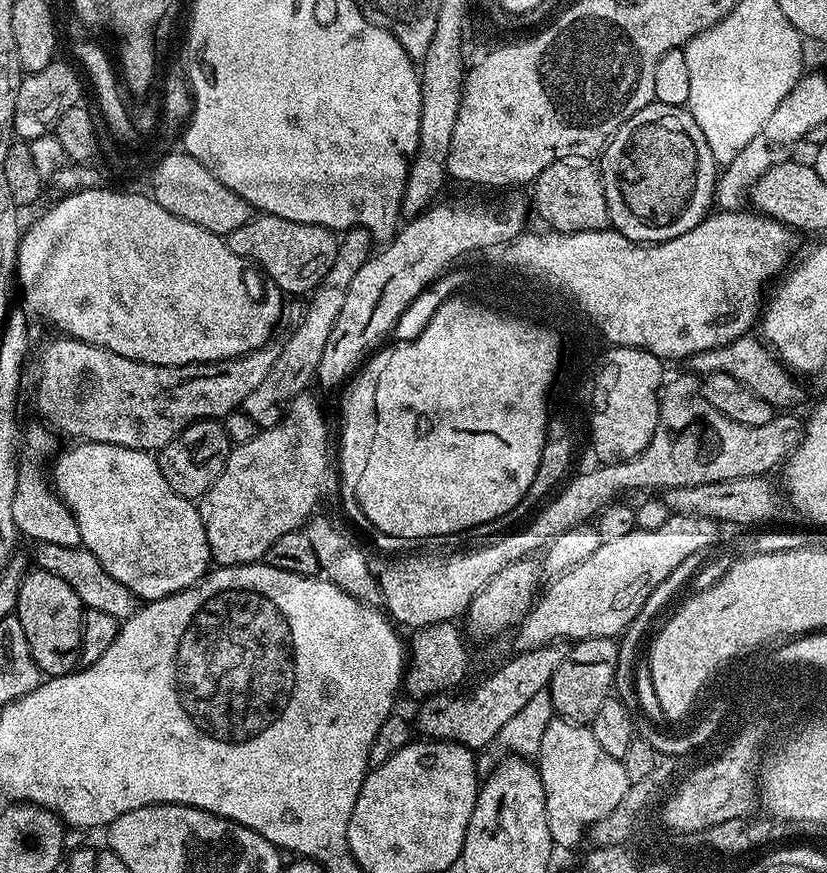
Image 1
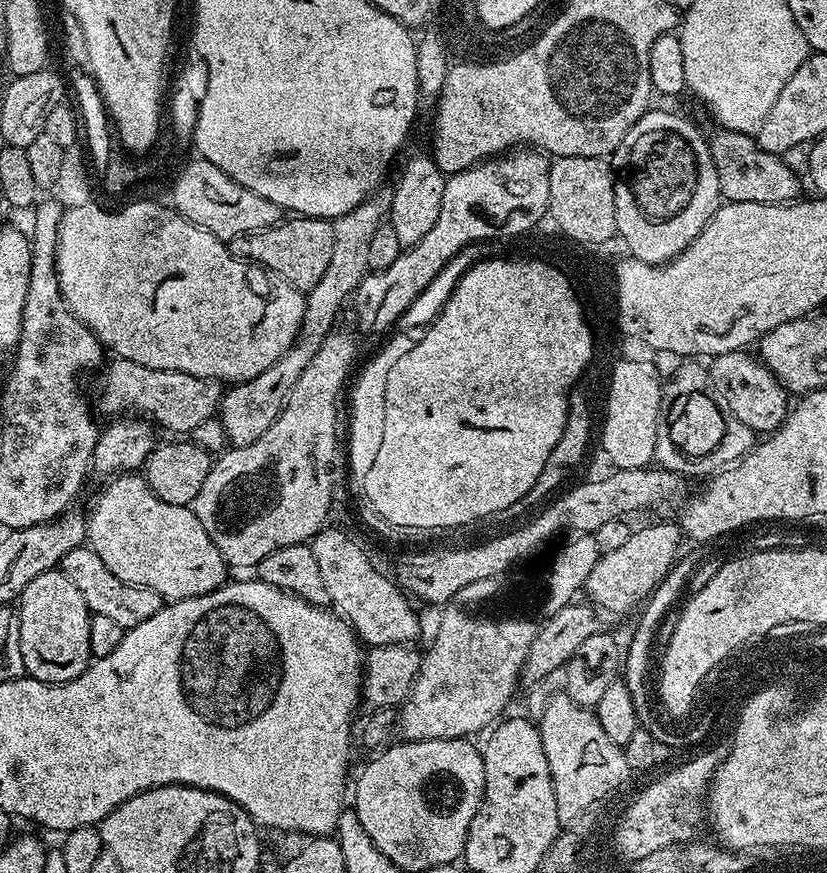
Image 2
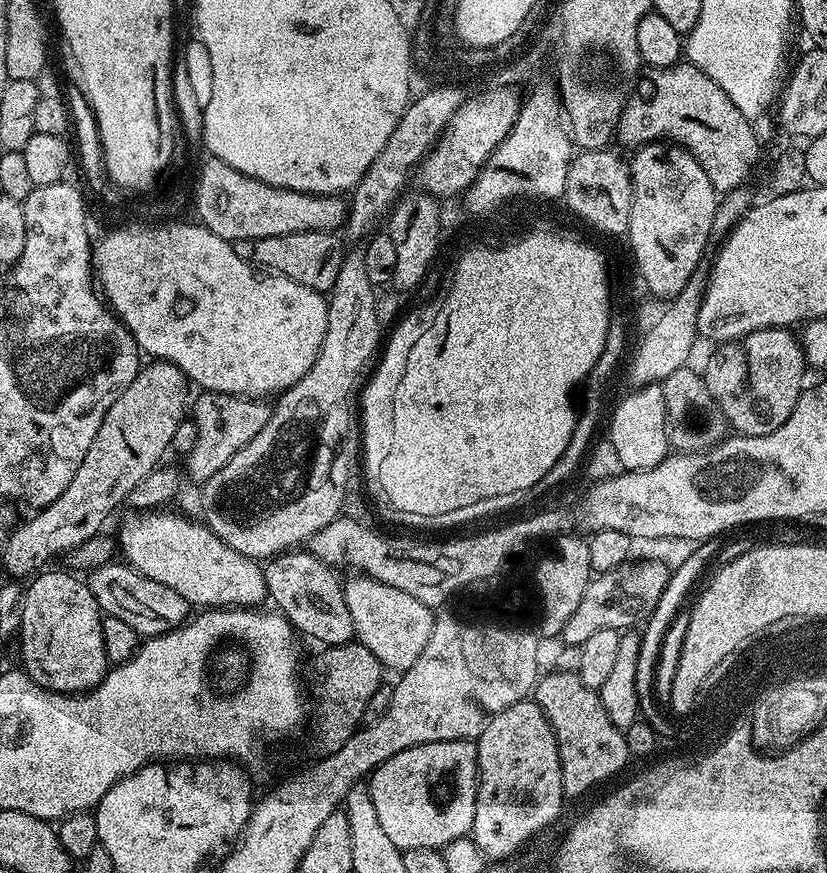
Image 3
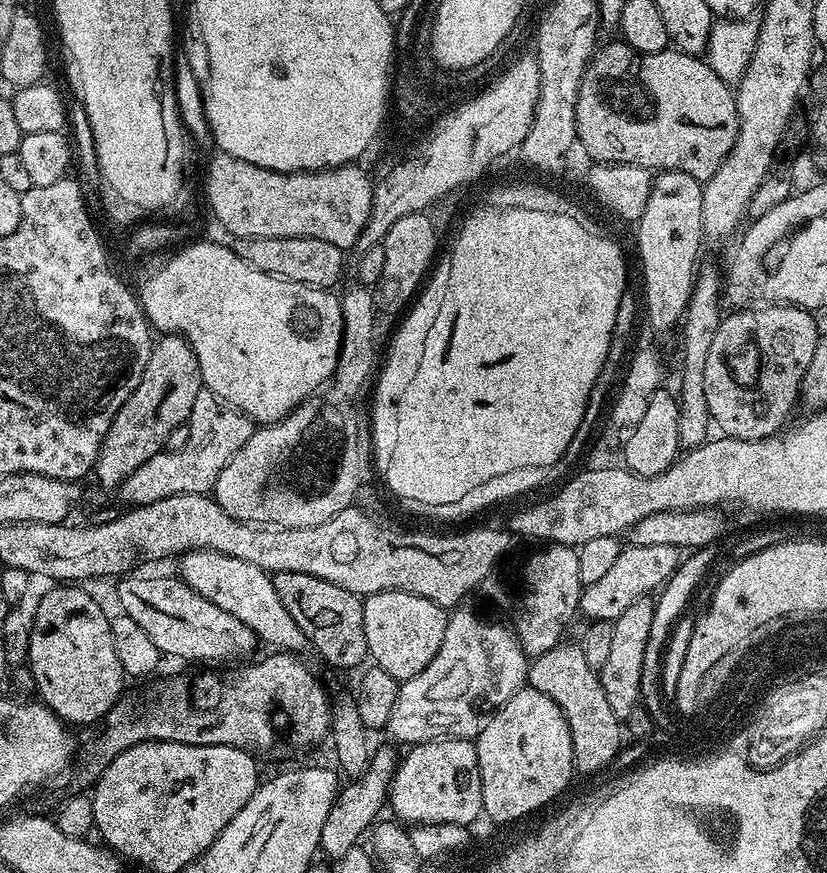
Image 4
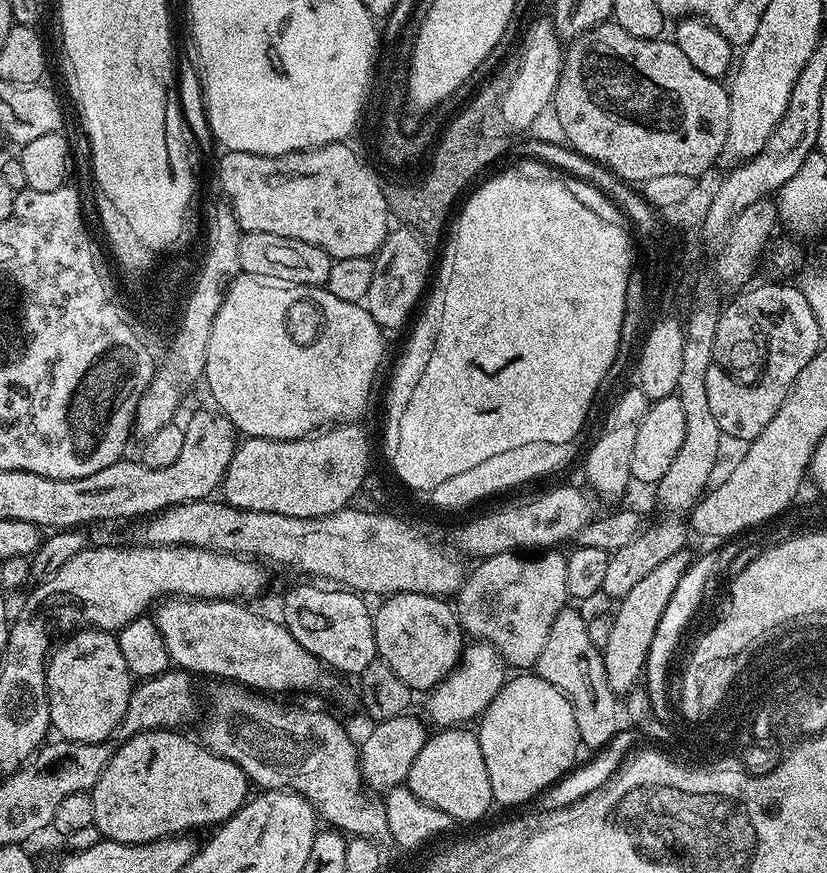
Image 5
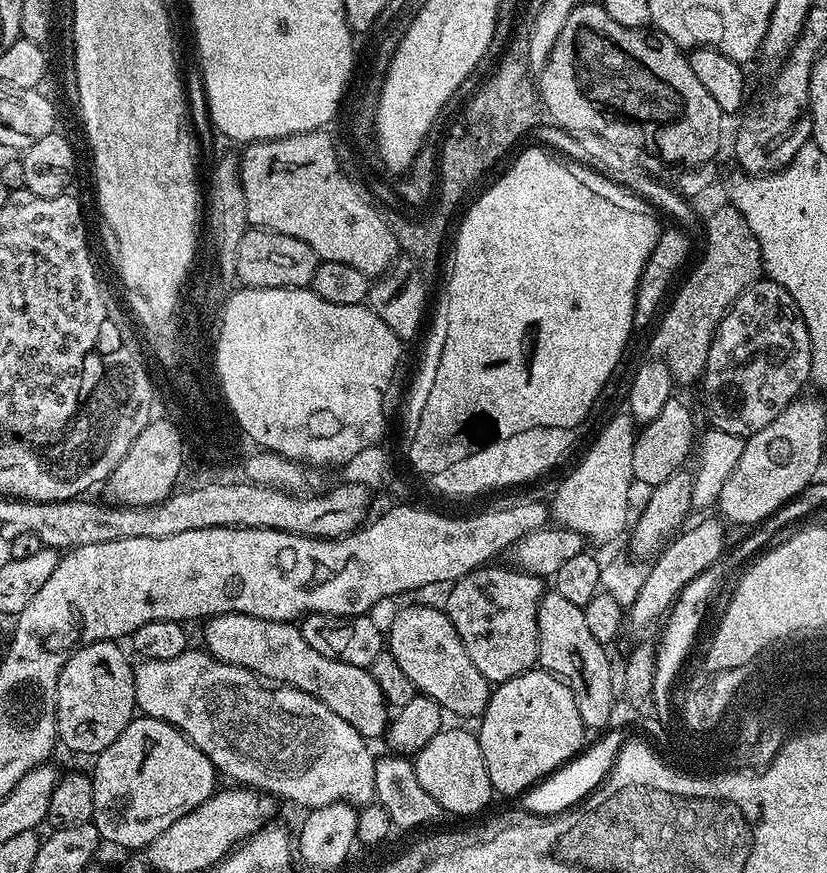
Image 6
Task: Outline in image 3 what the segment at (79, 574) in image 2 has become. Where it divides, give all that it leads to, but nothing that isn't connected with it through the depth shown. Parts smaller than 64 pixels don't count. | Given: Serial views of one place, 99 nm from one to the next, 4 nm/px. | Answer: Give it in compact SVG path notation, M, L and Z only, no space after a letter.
M109 562L100 568L91 569L86 583L88 589L94 594L101 613L104 616L113 616L129 626L142 638L149 636L164 636L180 627L189 619L190 606L182 594L174 594L170 586L162 586L162 582L154 582L146 578L141 572L127 563Z

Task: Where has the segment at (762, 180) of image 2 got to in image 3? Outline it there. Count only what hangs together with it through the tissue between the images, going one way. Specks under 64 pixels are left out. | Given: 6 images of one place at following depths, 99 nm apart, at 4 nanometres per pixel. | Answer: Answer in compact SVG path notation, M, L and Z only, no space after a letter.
M687 62L641 75L620 115L616 136L631 146L657 142L679 144L699 162L702 170L706 170L720 194L745 183L744 179L760 160L762 147L753 121L726 98L726 90L722 90L714 78Z

